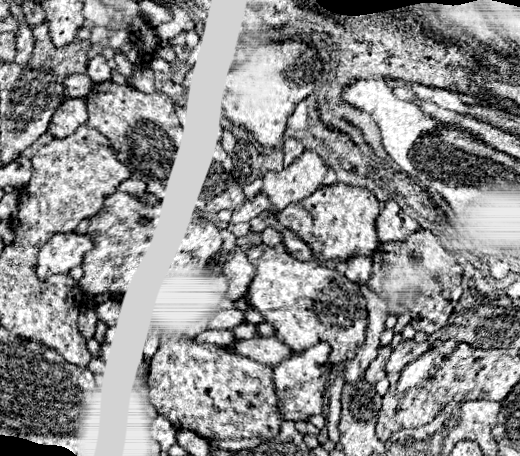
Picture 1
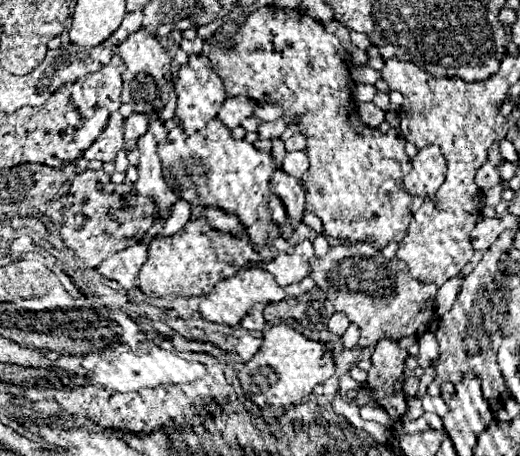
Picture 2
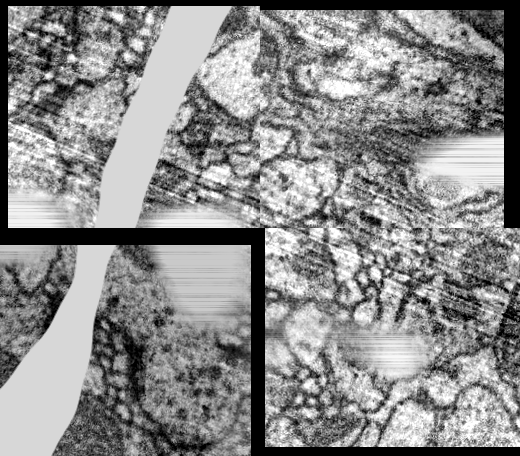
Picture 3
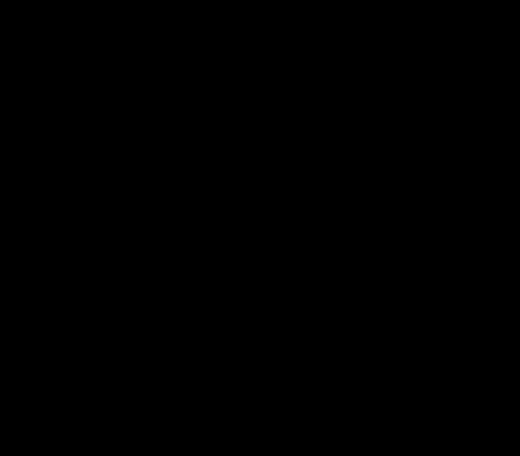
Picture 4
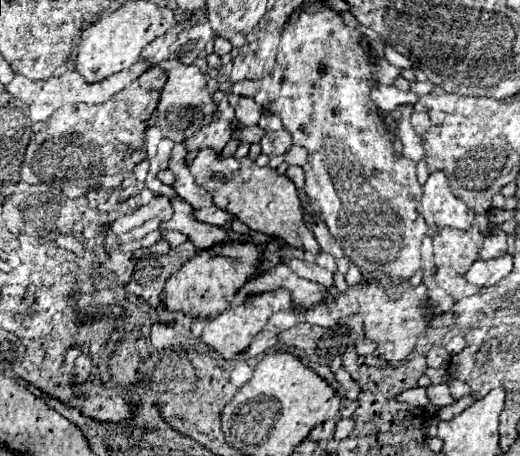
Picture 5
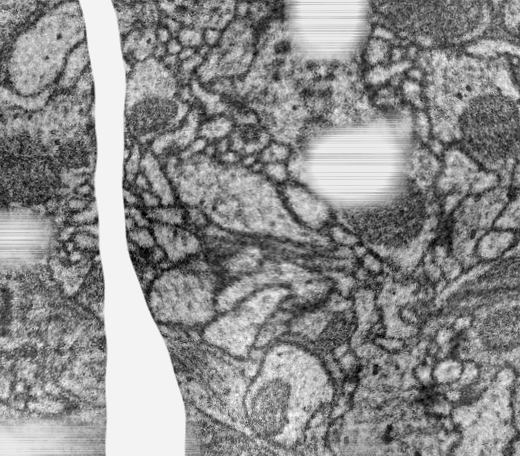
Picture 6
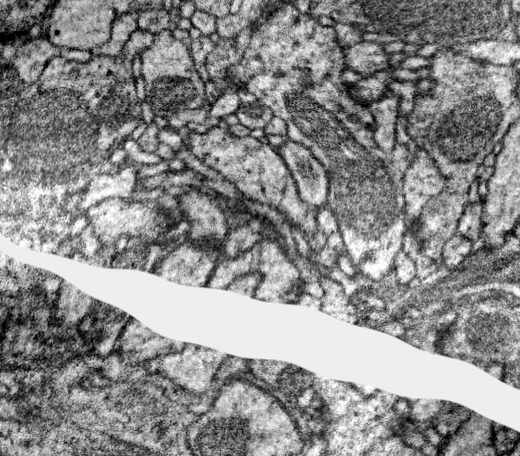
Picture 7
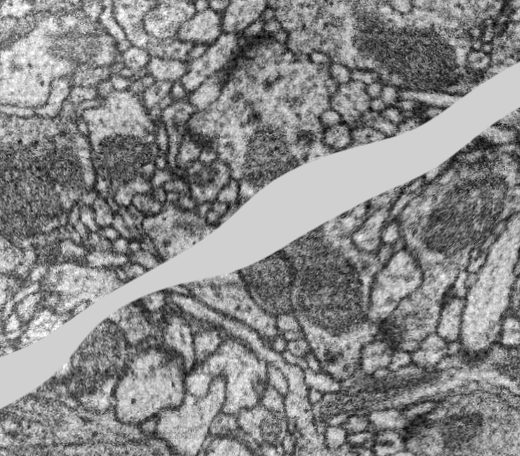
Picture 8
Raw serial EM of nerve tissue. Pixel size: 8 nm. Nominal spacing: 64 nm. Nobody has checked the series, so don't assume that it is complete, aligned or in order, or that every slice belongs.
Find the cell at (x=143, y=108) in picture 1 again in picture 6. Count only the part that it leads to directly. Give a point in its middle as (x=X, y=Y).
(x=393, y=297)

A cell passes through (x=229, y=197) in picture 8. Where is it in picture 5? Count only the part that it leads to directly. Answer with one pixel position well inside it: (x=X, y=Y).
(x=296, y=155)

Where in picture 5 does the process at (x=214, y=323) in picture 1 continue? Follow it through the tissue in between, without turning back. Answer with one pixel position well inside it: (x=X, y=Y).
(x=273, y=144)

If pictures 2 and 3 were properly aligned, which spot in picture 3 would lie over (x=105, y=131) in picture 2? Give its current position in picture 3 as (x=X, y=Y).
(x=395, y=317)

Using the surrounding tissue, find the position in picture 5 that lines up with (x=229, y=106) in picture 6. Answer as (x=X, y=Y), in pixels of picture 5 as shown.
(x=255, y=112)

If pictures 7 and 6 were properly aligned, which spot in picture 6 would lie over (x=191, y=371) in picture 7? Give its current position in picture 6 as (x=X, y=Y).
(x=229, y=346)

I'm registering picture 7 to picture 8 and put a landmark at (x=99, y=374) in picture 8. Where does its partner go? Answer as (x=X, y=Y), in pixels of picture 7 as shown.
(x=103, y=329)

